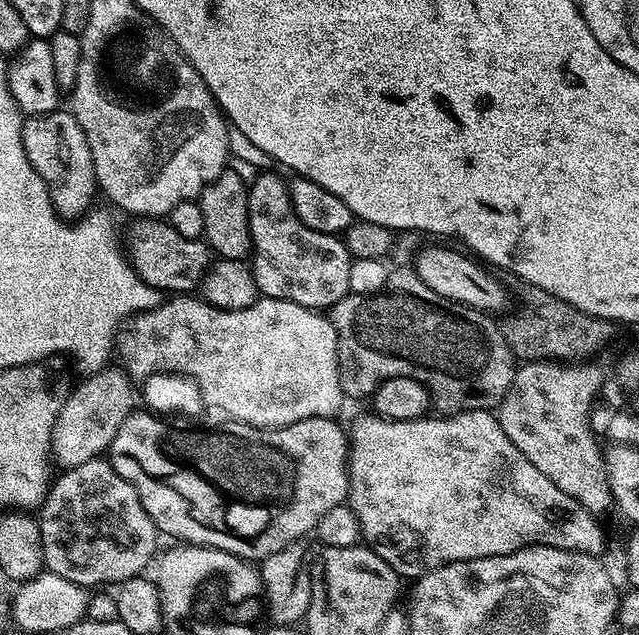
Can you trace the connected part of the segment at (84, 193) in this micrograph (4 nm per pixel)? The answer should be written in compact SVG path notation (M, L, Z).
M70 110L46 112L40 116L27 116L23 121L23 145L25 154L45 182L55 203L55 210L65 218L77 218L88 211L97 185L93 154L85 138L85 130Z

